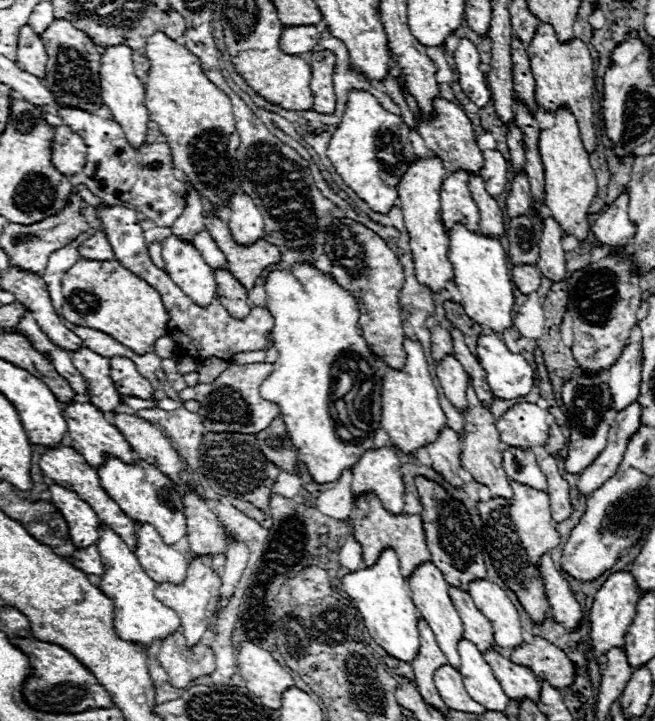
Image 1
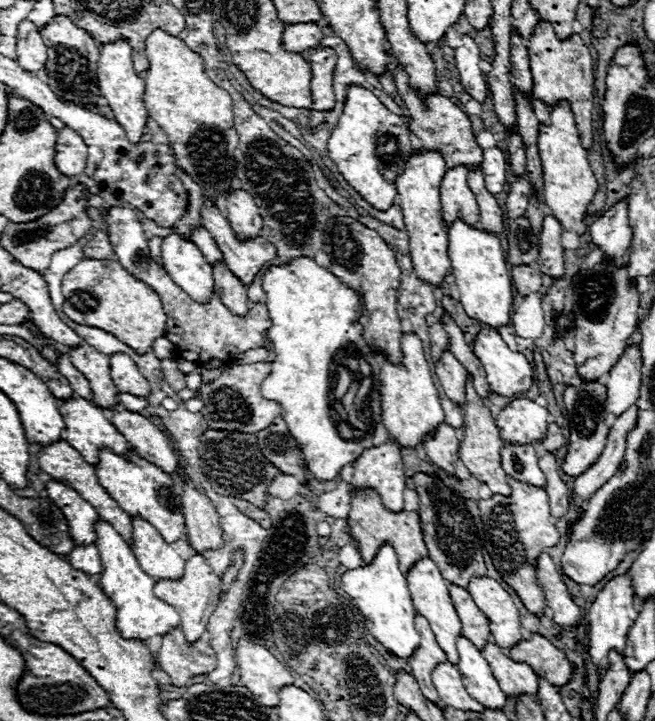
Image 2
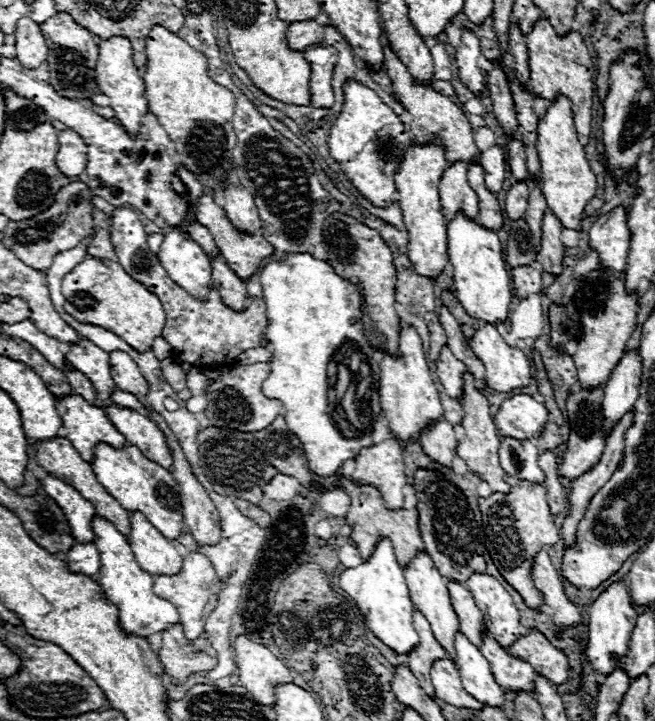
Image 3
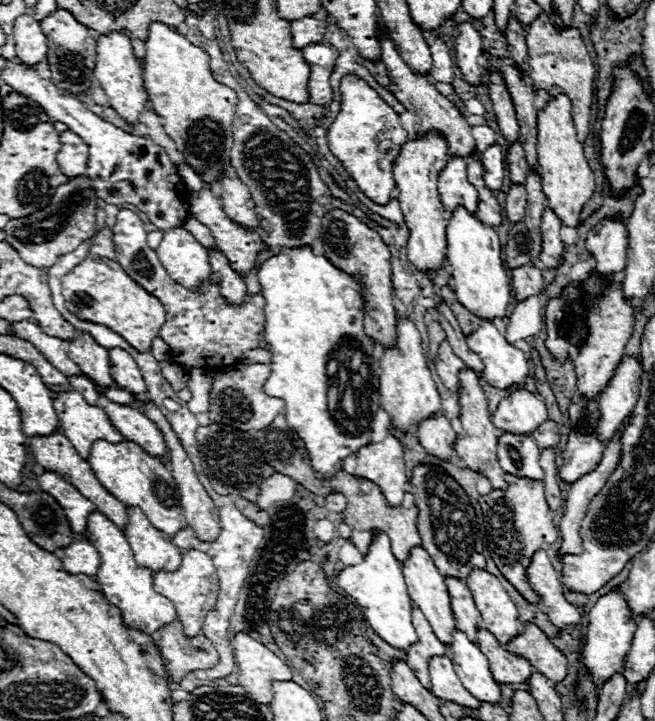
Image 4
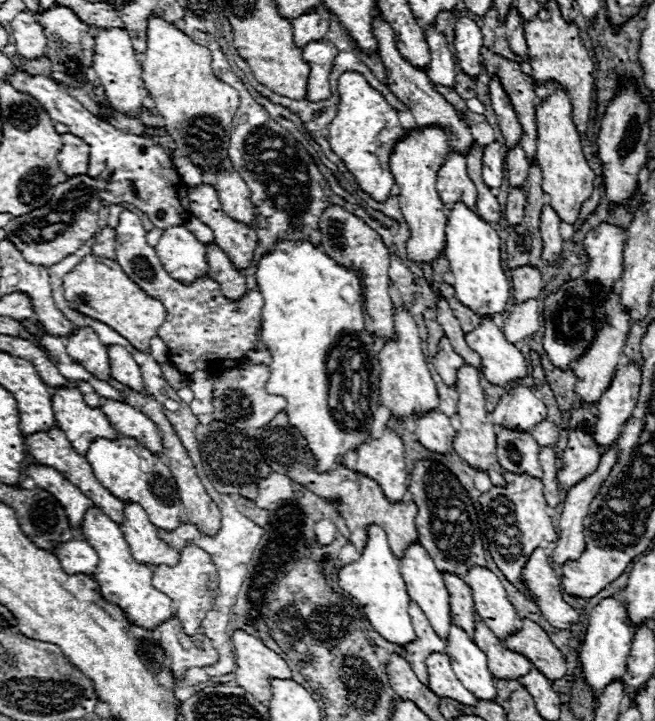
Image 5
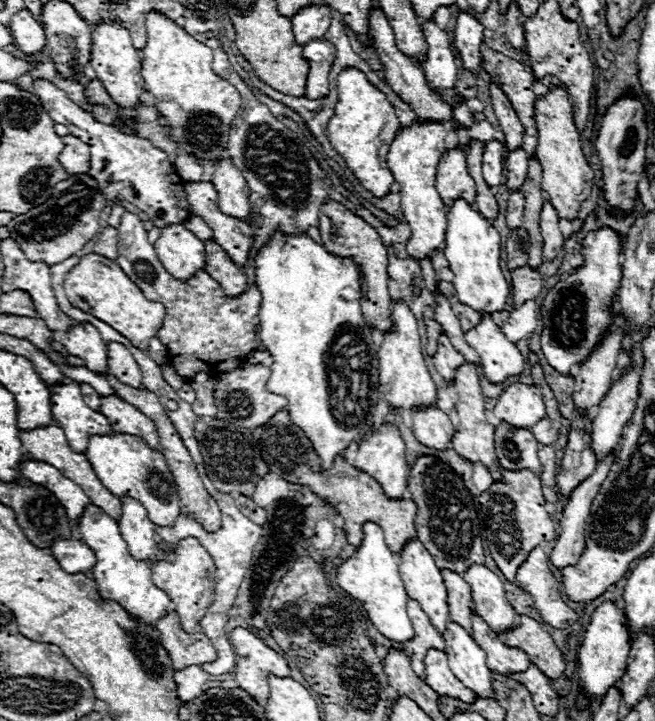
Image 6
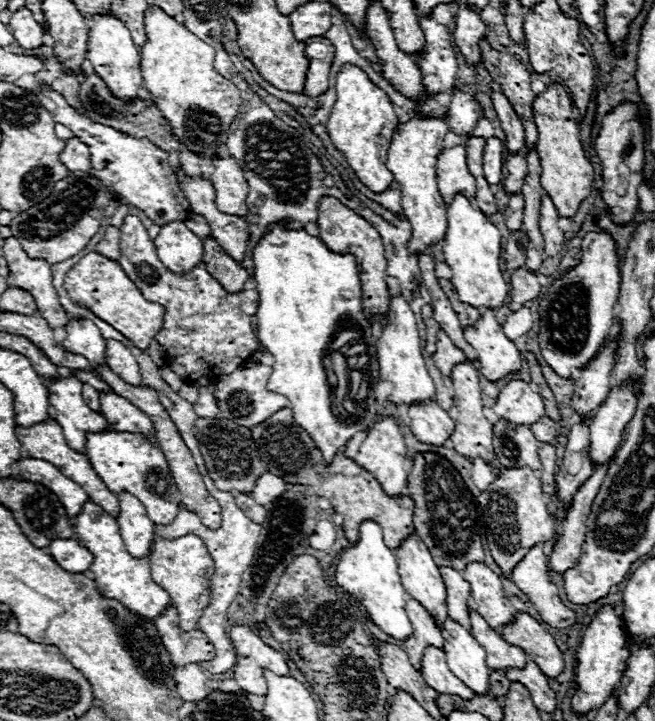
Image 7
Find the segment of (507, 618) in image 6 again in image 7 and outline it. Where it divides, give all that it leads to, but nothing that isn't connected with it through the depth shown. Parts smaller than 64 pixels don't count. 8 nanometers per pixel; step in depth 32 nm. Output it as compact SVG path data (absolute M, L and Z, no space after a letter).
M472 562L466 566L462 576L472 588L474 610L490 624L490 628L502 628L502 624L514 620L512 608L504 604L502 582L486 564Z

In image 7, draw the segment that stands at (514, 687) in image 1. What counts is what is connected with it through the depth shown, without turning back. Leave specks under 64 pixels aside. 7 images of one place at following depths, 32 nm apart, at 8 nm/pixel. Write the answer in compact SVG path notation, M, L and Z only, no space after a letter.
M470 610L470 622L472 632L478 644L486 648L486 662L492 670L504 672L506 668L526 668L528 656L518 646L510 646L502 640L502 636L488 626L488 622L474 610Z

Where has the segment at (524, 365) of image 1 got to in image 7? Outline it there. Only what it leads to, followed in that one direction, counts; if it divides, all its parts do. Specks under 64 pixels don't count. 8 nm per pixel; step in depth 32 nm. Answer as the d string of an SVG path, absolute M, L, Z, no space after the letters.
M484 310L478 324L464 330L464 338L478 352L478 370L490 382L522 368L520 350L506 338L492 310Z

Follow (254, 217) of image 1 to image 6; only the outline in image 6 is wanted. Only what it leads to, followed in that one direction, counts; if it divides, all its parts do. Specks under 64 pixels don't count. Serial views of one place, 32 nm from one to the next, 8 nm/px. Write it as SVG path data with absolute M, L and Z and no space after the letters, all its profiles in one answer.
M222 160L216 164L216 172L212 174L212 184L218 192L218 206L228 216L238 216L238 220L250 218L250 202L248 202L248 184L242 178L242 172L234 168L232 160Z

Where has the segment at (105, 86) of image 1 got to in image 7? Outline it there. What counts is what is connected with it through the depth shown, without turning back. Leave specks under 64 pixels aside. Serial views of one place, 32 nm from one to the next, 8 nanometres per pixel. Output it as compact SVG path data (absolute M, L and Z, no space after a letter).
M96 16L90 22L90 42L88 42L88 60L94 66L94 72L102 76L110 92L118 96L118 100L134 100L138 96L138 88L142 84L140 76L140 50L132 42L130 30L116 16Z

